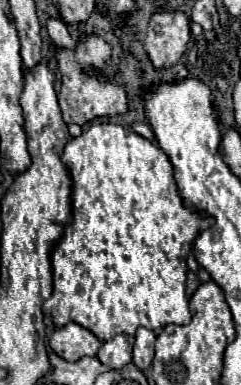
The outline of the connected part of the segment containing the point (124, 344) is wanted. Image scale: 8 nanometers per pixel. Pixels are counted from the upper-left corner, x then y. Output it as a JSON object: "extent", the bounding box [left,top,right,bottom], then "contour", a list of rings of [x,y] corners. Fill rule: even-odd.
{"extent":[97,334,133,368],"contour":[[[117,334],[109,342],[103,342],[101,350],[97,352],[97,358],[107,366],[107,368],[123,368],[133,360],[133,336],[127,334]]]}

